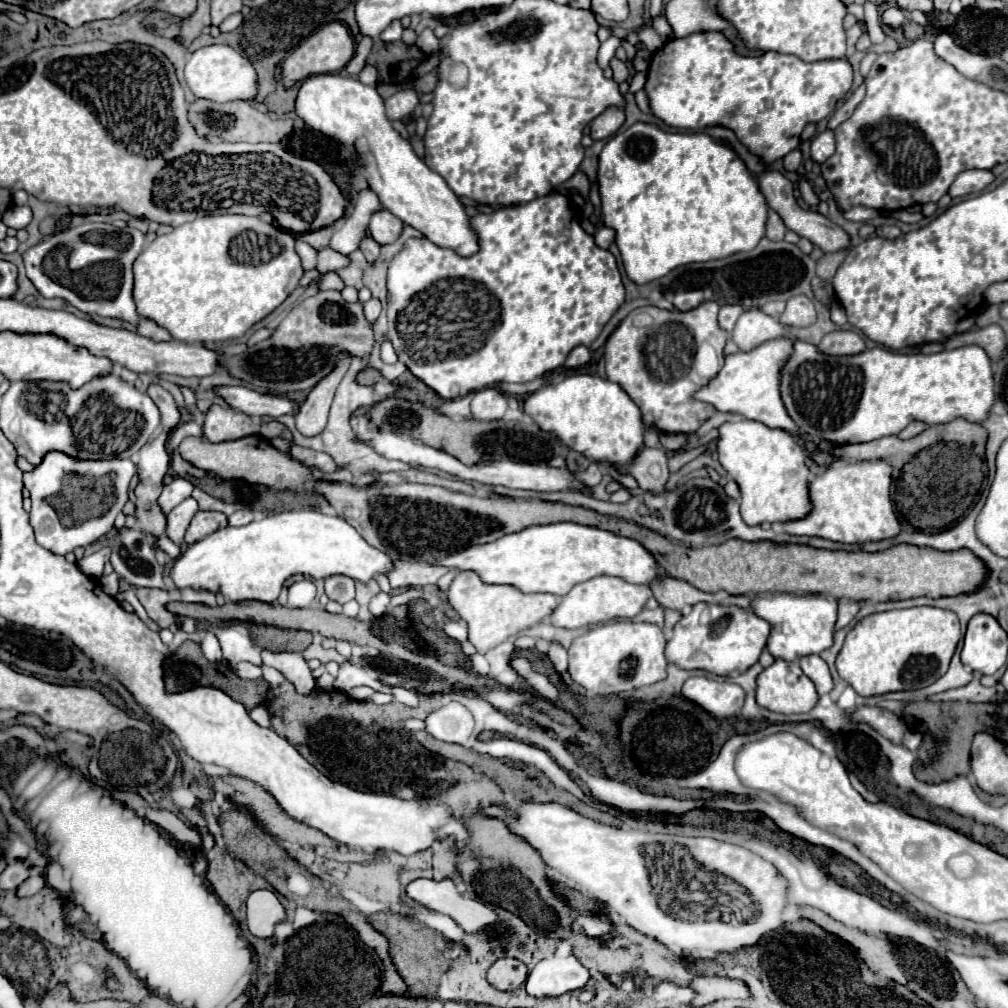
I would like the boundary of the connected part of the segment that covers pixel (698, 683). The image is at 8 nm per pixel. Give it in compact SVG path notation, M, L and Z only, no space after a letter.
M703 676L687 678L681 694L697 706L705 708L715 718L735 716L741 710L745 698L741 686L733 682L715 682Z

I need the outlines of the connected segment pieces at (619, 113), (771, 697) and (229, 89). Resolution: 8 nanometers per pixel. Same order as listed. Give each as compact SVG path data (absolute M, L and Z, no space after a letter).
M609 106L605 108L603 114L599 114L593 122L591 122L591 138L593 140L603 140L613 136L621 124L625 122L625 112L617 106Z
M779 658L757 676L757 696L755 696L755 700L761 708L767 708L771 712L779 712L779 714L809 712L817 704L817 698L819 698L817 690L813 686L813 682L803 674L799 662L785 662L785 660Z
M213 44L195 50L187 60L185 80L197 98L207 98L213 102L255 100L259 94L259 76L255 66L247 56L241 56L241 52L225 44Z

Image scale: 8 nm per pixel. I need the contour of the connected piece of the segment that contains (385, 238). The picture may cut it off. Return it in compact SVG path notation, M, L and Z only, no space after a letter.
M381 210L375 212L369 224L369 236L377 242L377 244L393 244L401 232L403 232L405 224L393 216L389 210Z

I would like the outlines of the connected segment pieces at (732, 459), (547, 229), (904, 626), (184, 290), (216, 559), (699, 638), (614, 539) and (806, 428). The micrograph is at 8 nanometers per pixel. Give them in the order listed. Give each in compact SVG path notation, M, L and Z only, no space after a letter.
M753 420L727 422L719 428L717 452L721 466L741 490L741 516L745 524L783 524L811 514L811 472L805 466L803 448L789 432L767 428L765 424Z
M549 194L543 198L533 200L531 204L525 206L509 206L495 210L491 214L479 214L471 218L471 224L481 240L481 250L477 256L471 258L461 258L449 248L439 248L427 238L411 238L405 242L405 248L391 260L389 264L389 274L387 274L387 290L389 290L389 308L387 308L387 318L389 318L389 340L399 356L399 360L419 378L423 380L431 390L435 390L441 398L451 400L457 396L465 396L469 392L489 388L503 382L529 382L535 380L559 366L563 366L565 356L575 348L575 346L589 346L603 330L603 326L611 320L611 316L619 310L619 306L625 300L625 290L621 284L621 274L617 270L615 256L609 250L601 250L595 246L593 236L585 234L581 228L579 220L575 218L575 210L569 202L567 196L563 194Z
M921 606L869 614L847 634L837 656L837 672L861 696L919 690L947 672L959 638L959 620L949 610Z
M225 214L203 216L165 236L157 236L135 260L133 274L133 300L139 316L167 328L175 340L211 344L245 336L253 324L269 316L297 288L303 268L289 232L281 232L275 224L267 224L253 216Z
M289 510L257 518L241 528L225 526L211 532L175 560L171 580L177 588L221 592L233 602L259 600L273 604L285 582L295 574L321 580L343 574L367 584L379 574L389 576L391 570L395 570L395 560L367 544L345 518L317 510Z
M695 604L677 622L673 638L667 642L667 658L685 670L707 670L717 676L739 676L753 666L767 646L771 636L769 622L739 606Z
M575 522L529 526L489 544L469 546L447 558L433 560L435 566L473 570L485 584L509 584L521 592L549 592L565 596L575 584L595 576L617 576L635 584L649 584L663 576L653 556L633 538Z
M795 338L795 342L793 342L793 354L785 362L785 366L781 368L779 390L781 390L781 400L783 400L789 416L793 418L793 422L803 432L807 432L809 436L819 436L819 438L825 438L825 440L829 440L833 444L871 442L871 440L877 440L877 438L883 438L883 436L899 434L913 420L923 420L925 424L943 424L943 422L951 422L953 418L961 416L961 418L965 418L969 422L983 422L987 418L987 414L989 414L989 410L993 406L993 398L995 398L991 360L989 360L987 352L981 346L963 346L963 348L955 348L955 350L943 350L943 352L937 352L937 354L901 354L901 352L893 352L893 350L875 346L871 350L861 352L861 354L855 354L855 356L835 356L835 362L833 362L833 358L827 356L827 354L823 354L823 352L819 352L819 348L815 344L799 340L799 338Z

